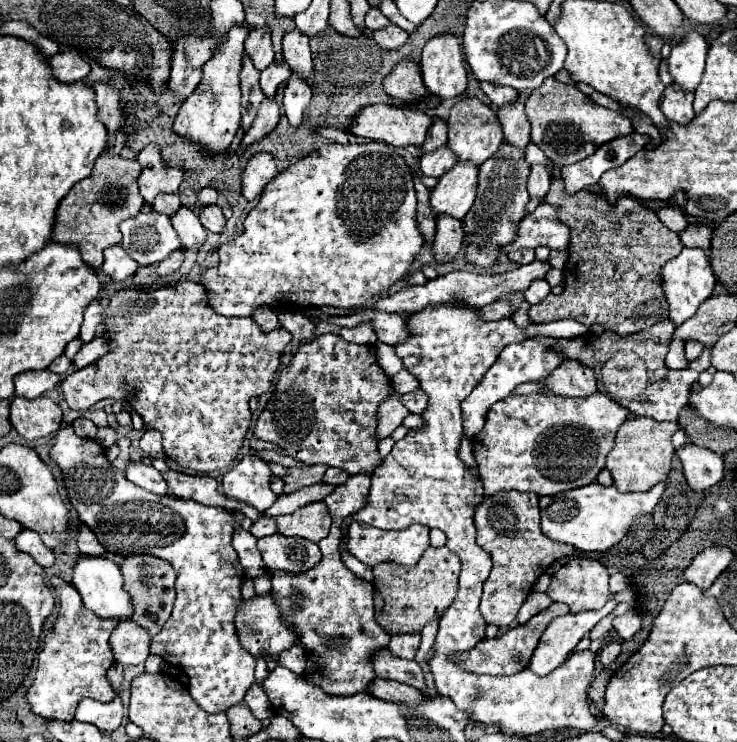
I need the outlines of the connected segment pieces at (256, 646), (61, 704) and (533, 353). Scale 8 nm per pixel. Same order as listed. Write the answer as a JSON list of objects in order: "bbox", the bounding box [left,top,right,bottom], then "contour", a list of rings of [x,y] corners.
[{"bbox":[234,595,296,657],"contour":[[[270,595],[254,597],[240,605],[234,619],[238,639],[254,657],[278,657],[284,649],[290,649],[296,643],[292,629],[280,621],[280,611],[276,609]]]},{"bbox":[26,577,118,721],"contour":[[[52,577],[50,583],[60,597],[58,621],[54,623],[52,635],[46,637],[44,649],[38,655],[38,671],[32,687],[26,693],[26,699],[32,705],[32,711],[44,719],[72,721],[80,699],[90,697],[96,701],[112,701],[114,697],[112,685],[108,685],[108,679],[104,677],[104,669],[108,669],[108,665],[114,661],[108,637],[118,621],[96,617],[90,609],[84,607],[80,593],[64,579]]]},{"bbox":[462,339,563,439],"contour":[[[526,339],[522,343],[514,343],[502,349],[500,357],[496,359],[496,363],[486,371],[484,379],[474,387],[474,391],[462,401],[462,421],[464,421],[464,435],[468,439],[472,439],[482,427],[484,427],[484,417],[488,413],[488,409],[502,401],[504,397],[508,397],[510,393],[514,393],[514,389],[522,383],[528,381],[544,381],[548,375],[558,368],[563,362],[561,354],[554,350],[544,347],[542,343],[534,341],[534,339]]]}]

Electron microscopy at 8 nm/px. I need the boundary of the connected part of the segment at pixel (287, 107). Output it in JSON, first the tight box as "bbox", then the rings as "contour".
{"bbox":[284,77,312,127],"contour":[[[290,77],[284,87],[284,111],[288,117],[288,123],[292,127],[300,127],[304,119],[304,111],[310,105],[312,89],[306,81],[300,81],[300,77]]]}

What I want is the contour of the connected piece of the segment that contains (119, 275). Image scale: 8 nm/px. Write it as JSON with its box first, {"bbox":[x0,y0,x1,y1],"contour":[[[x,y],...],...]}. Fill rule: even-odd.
{"bbox":[102,245,138,281],"contour":[[[114,245],[114,247],[108,247],[104,251],[104,265],[102,265],[102,271],[114,279],[114,281],[124,281],[128,277],[132,277],[138,269],[138,263],[120,247],[120,245]]]}

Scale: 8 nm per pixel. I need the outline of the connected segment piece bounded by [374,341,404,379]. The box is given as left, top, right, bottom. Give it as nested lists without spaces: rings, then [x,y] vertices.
[[[376,343],[376,363],[382,367],[382,371],[384,371],[384,375],[390,379],[392,375],[396,375],[402,367],[404,367],[404,363],[400,361],[400,357],[396,355],[396,351],[394,351],[394,347],[392,345],[386,345],[386,343]]]

